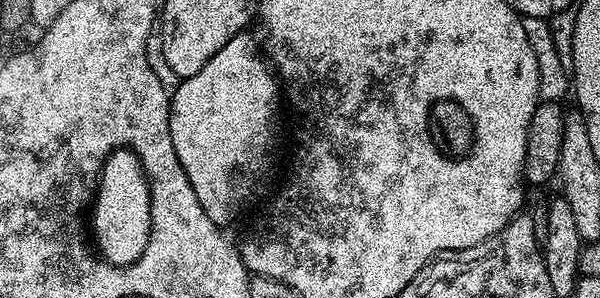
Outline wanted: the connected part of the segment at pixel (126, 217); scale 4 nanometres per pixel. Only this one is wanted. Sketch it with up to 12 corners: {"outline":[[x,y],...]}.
{"outline":[[131,149],[100,168],[90,233],[109,265],[133,265],[152,192]]}

